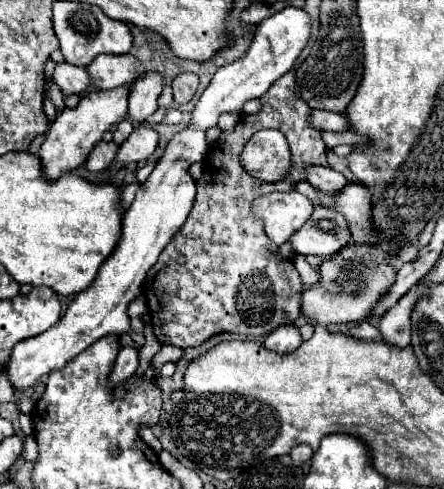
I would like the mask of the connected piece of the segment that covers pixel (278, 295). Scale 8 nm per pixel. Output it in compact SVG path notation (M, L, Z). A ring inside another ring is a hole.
M290 70L290 74L284 74L274 86L260 98L262 108L260 112L252 116L244 116L234 130L222 132L220 138L214 142L210 152L204 158L204 174L202 180L196 180L196 202L192 206L192 212L182 226L182 230L174 236L174 242L170 242L164 252L160 254L158 262L150 268L146 282L142 286L142 294L146 296L148 310L152 316L154 336L156 340L164 344L172 344L178 348L190 348L200 346L208 338L220 332L234 332L244 336L266 336L274 328L282 324L292 324L300 316L300 304L302 304L302 290L304 284L300 282L298 270L292 260L284 260L276 250L278 246L270 242L270 238L264 232L264 226L258 218L252 214L252 202L258 194L268 194L274 190L280 192L292 192L294 186L300 181L307 181L306 166L328 166L326 158L326 146L322 142L320 130L314 130L310 126L310 106L302 102L302 96L298 94L298 82L296 72ZM274 128L280 130L288 140L292 166L290 174L284 182L278 184L264 184L248 174L244 174L240 166L240 152L244 148L244 142L256 134L258 130Z

